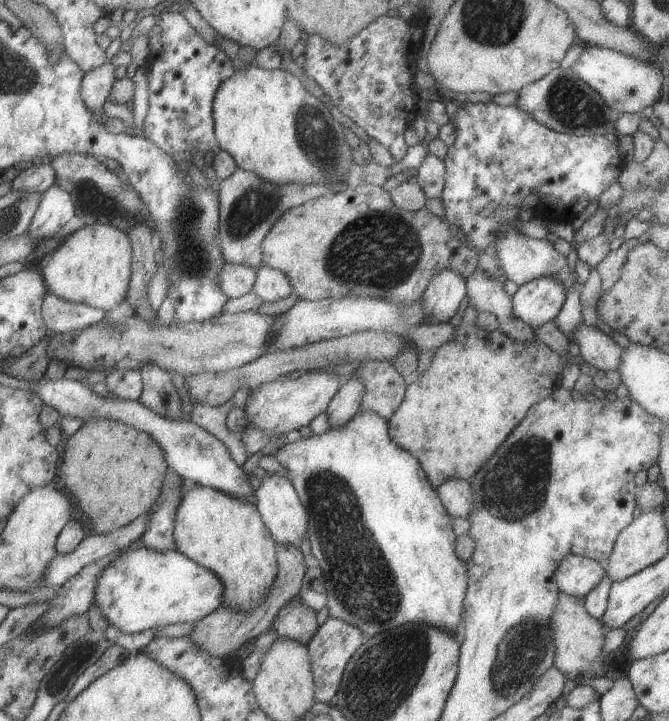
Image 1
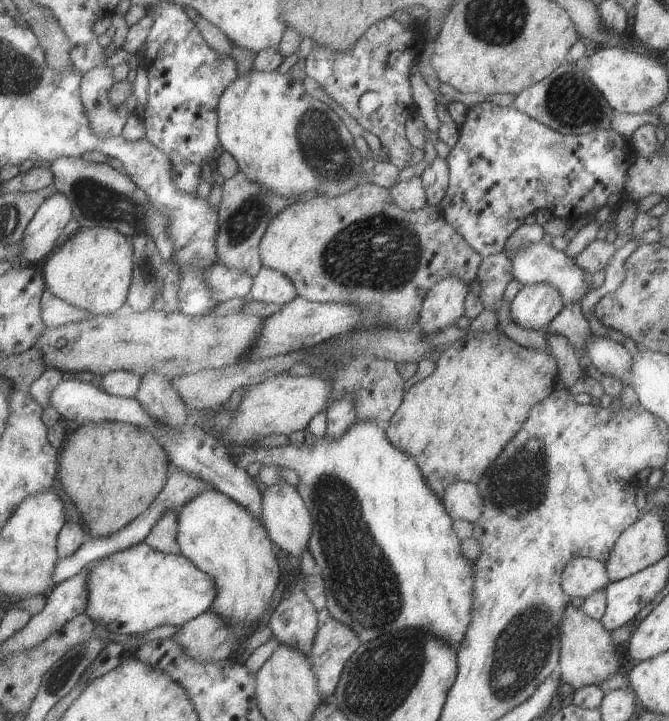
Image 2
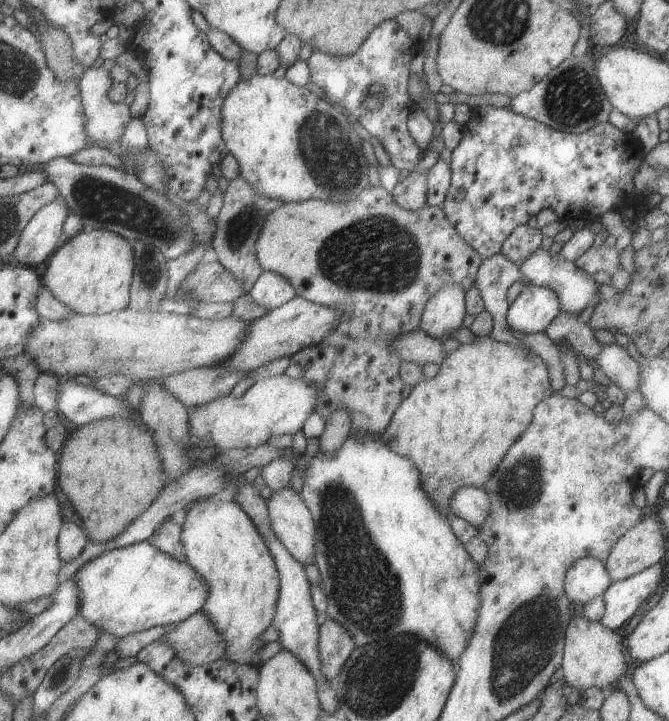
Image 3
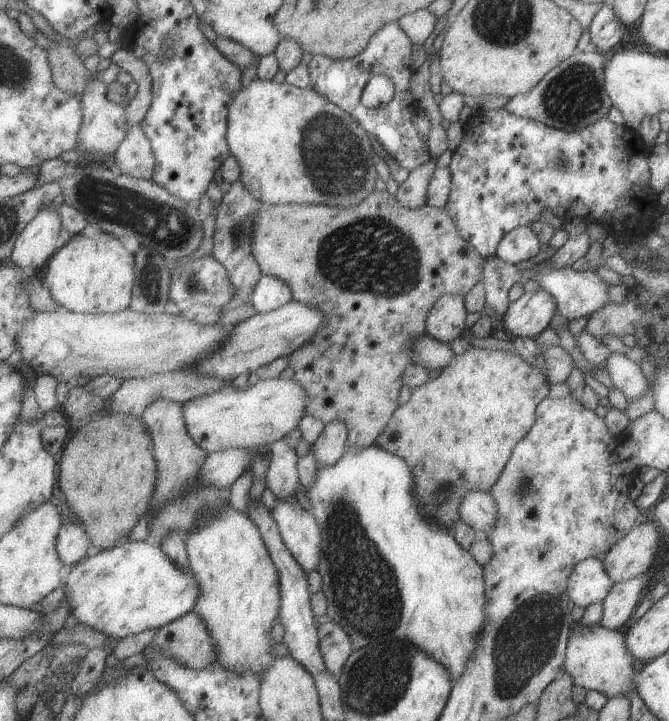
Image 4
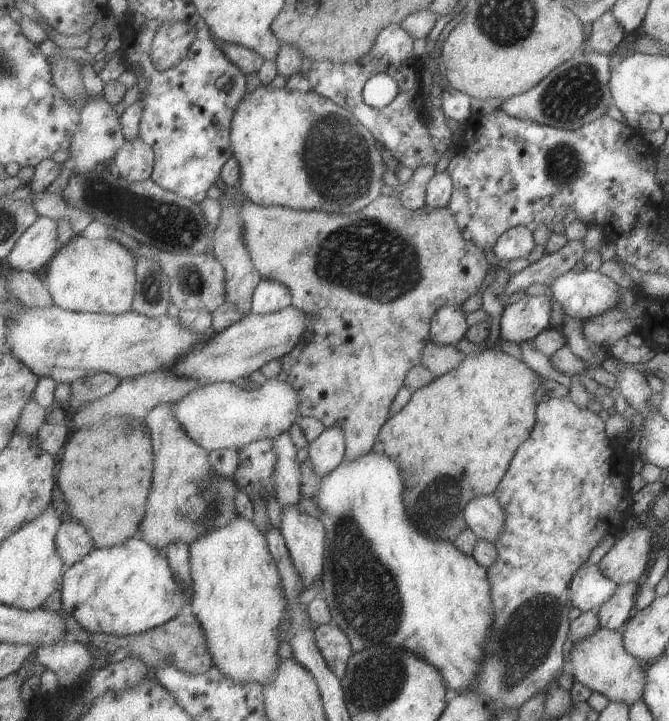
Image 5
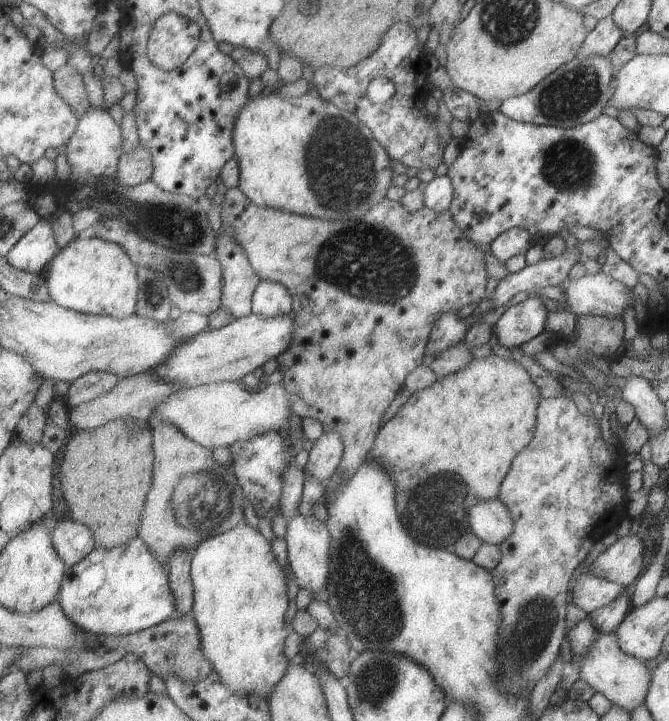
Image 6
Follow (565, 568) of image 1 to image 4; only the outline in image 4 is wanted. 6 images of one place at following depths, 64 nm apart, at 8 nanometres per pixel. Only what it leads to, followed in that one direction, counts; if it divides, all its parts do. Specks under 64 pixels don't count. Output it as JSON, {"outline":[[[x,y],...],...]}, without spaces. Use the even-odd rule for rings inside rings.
{"outline":[[[587,557],[571,572],[566,593],[575,606],[587,608],[593,602],[601,602],[613,583],[603,570],[602,562],[598,558]]]}

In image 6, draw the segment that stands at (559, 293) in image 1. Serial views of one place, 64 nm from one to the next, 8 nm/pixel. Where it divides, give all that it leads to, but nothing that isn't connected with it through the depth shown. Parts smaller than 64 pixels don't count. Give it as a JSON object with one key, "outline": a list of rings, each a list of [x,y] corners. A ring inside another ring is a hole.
{"outline":[[[530,296],[521,304],[511,305],[500,316],[494,324],[495,336],[502,346],[517,348],[544,330],[546,316],[543,302]]]}

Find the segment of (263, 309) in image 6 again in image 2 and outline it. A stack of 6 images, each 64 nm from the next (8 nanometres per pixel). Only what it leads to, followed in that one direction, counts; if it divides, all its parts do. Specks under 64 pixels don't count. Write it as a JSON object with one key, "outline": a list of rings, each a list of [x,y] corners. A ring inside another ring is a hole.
{"outline":[[[263,266],[254,278],[251,296],[257,301],[283,306],[298,297],[298,290],[283,272]]]}

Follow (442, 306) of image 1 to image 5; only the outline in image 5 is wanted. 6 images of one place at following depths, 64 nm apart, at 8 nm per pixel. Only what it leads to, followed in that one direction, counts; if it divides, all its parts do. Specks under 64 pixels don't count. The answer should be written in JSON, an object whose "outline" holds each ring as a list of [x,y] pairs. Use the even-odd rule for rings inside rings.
{"outline":[[[447,304],[440,308],[431,323],[430,340],[441,346],[457,344],[470,329],[467,315],[463,305]]]}

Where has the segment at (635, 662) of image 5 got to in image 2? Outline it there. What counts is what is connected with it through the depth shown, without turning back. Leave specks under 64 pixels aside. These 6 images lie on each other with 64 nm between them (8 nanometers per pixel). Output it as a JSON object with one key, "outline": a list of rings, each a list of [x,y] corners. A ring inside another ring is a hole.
{"outline":[[[567,604],[560,626],[558,674],[562,682],[567,682],[573,689],[587,685],[599,686],[609,676],[617,674],[620,664],[616,654],[619,646],[612,643],[610,632],[599,621],[589,618],[581,607],[574,608]]]}

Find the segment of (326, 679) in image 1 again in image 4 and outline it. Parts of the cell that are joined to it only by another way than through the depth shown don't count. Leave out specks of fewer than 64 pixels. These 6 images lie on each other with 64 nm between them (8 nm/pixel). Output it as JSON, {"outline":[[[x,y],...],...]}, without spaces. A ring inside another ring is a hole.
{"outline":[[[327,619],[318,627],[320,648],[327,668],[331,674],[339,678],[343,674],[343,667],[353,650],[353,641],[344,628],[335,621]]]}

